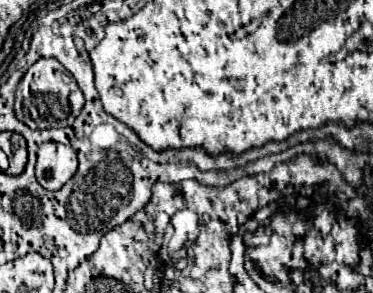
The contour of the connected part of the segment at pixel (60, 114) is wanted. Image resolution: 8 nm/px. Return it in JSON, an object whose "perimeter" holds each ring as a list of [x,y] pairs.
{"perimeter":[[[38,59],[22,77],[20,87],[24,95],[24,107],[36,121],[38,129],[70,127],[84,107],[84,95],[76,79],[56,59]]]}

